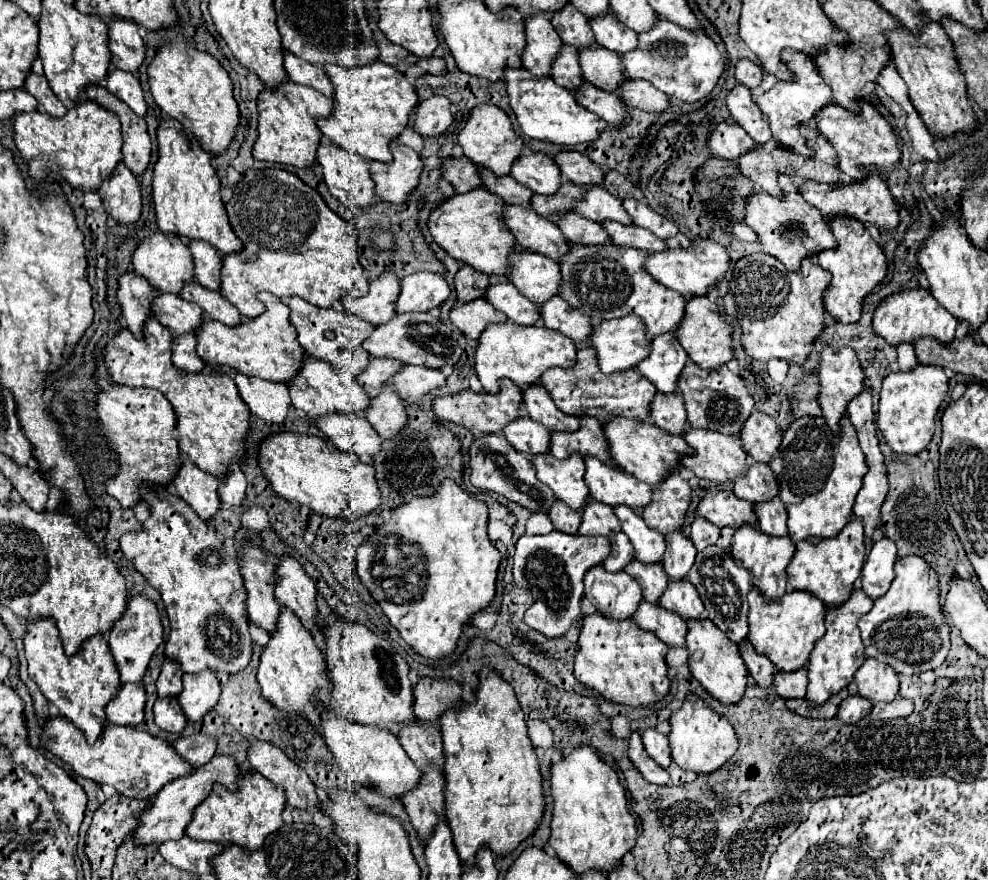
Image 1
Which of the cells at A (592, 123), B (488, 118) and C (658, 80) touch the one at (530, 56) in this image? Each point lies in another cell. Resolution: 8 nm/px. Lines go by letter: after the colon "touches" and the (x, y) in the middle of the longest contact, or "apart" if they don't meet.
A: touches (534, 75)
B: apart
C: apart

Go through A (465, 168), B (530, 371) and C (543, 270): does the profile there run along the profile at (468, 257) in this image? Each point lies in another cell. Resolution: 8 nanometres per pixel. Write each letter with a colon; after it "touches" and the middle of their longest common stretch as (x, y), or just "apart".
A: touches (468, 191)
B: apart
C: touches (511, 263)

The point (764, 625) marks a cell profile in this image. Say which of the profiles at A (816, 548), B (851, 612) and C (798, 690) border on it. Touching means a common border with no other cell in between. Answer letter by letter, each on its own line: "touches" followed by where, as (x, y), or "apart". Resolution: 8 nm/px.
A: touches (811, 594)
B: touches (818, 639)
C: touches (790, 672)

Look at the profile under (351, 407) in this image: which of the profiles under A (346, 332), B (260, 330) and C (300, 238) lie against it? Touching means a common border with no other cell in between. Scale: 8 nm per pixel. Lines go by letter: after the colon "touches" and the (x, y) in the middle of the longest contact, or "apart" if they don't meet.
A: touches (320, 359)
B: touches (299, 371)
C: apart

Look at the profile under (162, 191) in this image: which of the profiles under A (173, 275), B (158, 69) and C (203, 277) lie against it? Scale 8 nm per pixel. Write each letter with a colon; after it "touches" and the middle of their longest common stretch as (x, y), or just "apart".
A: touches (172, 234)
B: touches (189, 134)
C: touches (207, 243)

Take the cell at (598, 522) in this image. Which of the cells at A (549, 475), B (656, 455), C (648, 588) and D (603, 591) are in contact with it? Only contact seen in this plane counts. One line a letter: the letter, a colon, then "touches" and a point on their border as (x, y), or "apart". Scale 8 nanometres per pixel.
A: touches (584, 504)
B: apart
C: apart
D: apart

